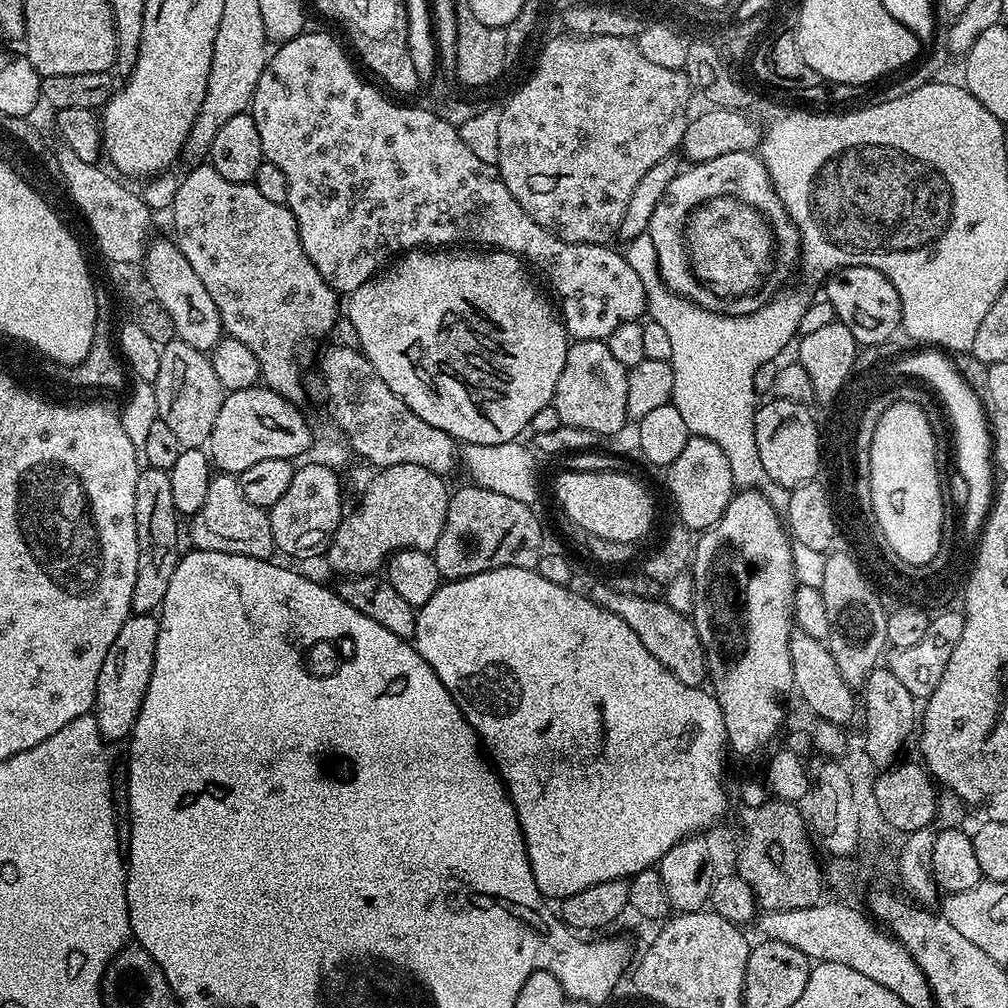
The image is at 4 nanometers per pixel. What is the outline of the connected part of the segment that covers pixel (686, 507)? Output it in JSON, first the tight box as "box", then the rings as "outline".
{"box":[666,435,734,534],"outline":[[[689,435],[686,447],[674,462],[666,469],[668,475],[668,492],[676,503],[676,512],[679,523],[685,524],[694,534],[699,534],[704,529],[714,526],[718,518],[730,506],[734,495],[734,485],[730,474],[728,456],[701,436]]]}

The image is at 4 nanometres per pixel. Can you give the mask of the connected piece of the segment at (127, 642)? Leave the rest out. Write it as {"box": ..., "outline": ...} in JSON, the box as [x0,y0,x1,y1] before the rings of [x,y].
{"box":[94,614,160,741],"outline":[[[133,614],[122,630],[118,630],[118,638],[114,638],[110,650],[106,650],[106,662],[102,662],[102,670],[98,670],[94,709],[98,730],[105,741],[123,741],[131,737],[132,728],[138,722],[138,714],[142,710],[142,698],[146,698],[146,686],[150,686],[159,629],[160,621],[155,615]]]}

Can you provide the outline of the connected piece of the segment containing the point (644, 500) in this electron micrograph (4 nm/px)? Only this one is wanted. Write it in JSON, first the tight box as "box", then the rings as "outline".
{"box":[556,471,652,544],"outline":[[[561,471],[556,480],[556,500],[560,503],[560,512],[576,523],[581,533],[636,544],[652,528],[652,500],[638,481],[618,471]]]}

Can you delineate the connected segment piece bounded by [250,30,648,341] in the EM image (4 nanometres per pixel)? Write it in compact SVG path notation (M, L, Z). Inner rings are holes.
M305 30L300 36L281 43L276 49L269 55L268 64L262 70L262 78L258 78L258 86L252 91L250 115L258 126L258 138L262 138L265 161L278 166L278 170L282 170L282 174L286 174L287 205L298 222L302 250L306 250L306 258L310 258L310 262L314 262L318 274L322 274L322 278L326 278L326 282L338 294L351 294L354 290L358 290L358 286L362 286L362 282L375 276L397 254L420 250L425 246L460 246L463 245L460 243L465 240L468 243L465 245L468 246L487 246L492 250L513 252L533 269L536 267L544 275L545 282L556 291L555 299L558 301L559 315L563 319L564 329L567 330L573 341L607 341L608 336L614 334L614 330L618 330L618 326L622 326L622 322L640 320L645 315L648 299L646 290L642 286L642 278L638 278L638 274L634 274L628 257L623 251L615 252L608 244L566 242L555 236L550 230L538 226L538 222L534 222L534 218L530 218L530 214L526 214L526 210L522 210L522 206L518 206L518 198L514 198L514 194L510 194L510 190L506 190L506 182L502 182L499 168L490 162L482 162L469 146L466 146L466 142L460 137L459 127L444 122L438 112L432 108L403 108L402 105L387 100L374 85L367 84L356 73L351 58L344 53L343 46L330 33Z

